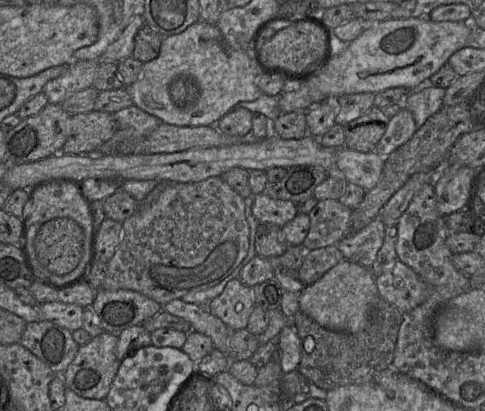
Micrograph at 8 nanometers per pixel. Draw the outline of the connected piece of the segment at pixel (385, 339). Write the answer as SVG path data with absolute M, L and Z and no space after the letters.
M380 298L371 312L367 326L360 332L347 333L324 328L298 311L293 317L301 352L297 371L309 382L326 391L340 386L369 382L374 375L393 368L402 315L397 307Z

